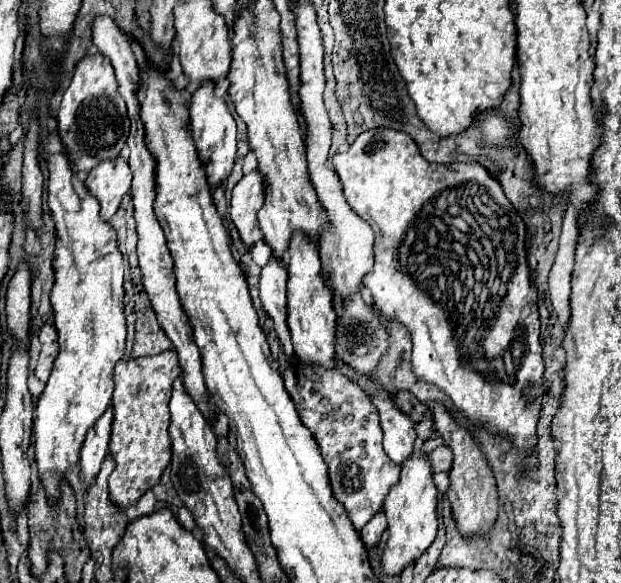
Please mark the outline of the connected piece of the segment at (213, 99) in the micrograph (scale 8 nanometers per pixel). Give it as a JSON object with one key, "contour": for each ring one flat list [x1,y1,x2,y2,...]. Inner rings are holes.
{"contour":[[200,85,190,99,190,117,192,117,192,133,198,147,198,157,206,169,208,183,212,187,226,181,232,173,234,157,236,157,236,121,230,113,230,107,224,97,214,95,214,85]]}

